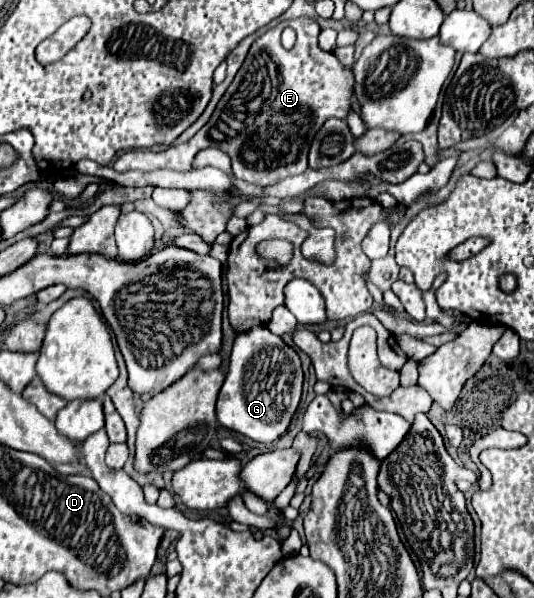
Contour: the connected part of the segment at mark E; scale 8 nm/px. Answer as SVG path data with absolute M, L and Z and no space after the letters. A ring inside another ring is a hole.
M313 17L277 23L253 41L247 59L217 103L211 119L191 141L167 147L165 151L127 151L113 163L113 169L119 173L133 169L190 170L197 151L217 145L231 157L235 177L247 183L273 185L285 177L303 173L307 169L309 143L321 123L327 117L345 119L351 109L353 73L345 71L331 51L319 47L319 33L319 21ZM285 27L297 31L295 47L289 51L281 45L281 31Z

